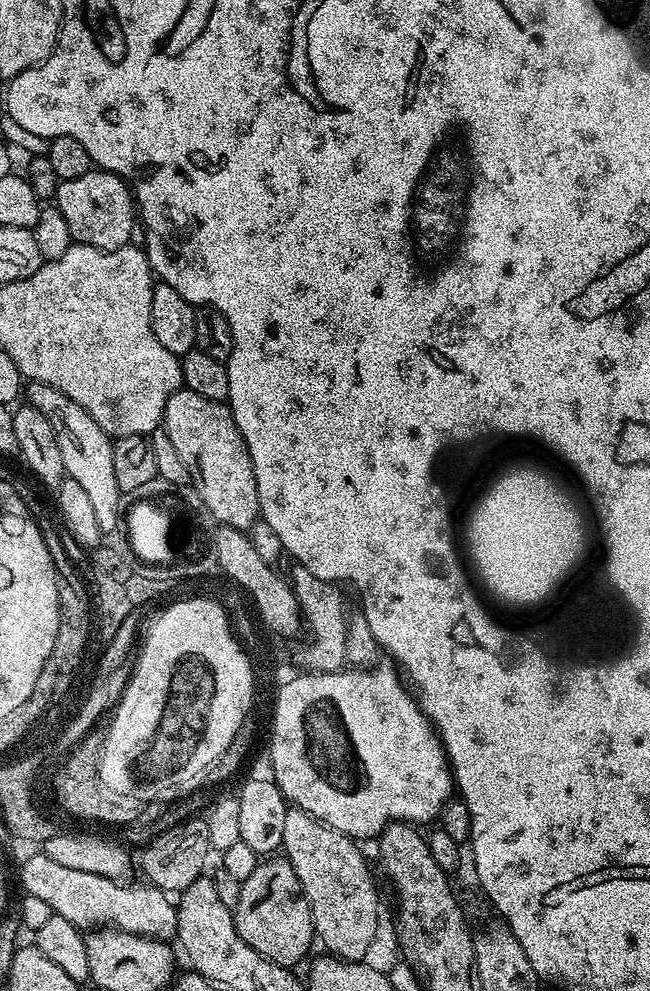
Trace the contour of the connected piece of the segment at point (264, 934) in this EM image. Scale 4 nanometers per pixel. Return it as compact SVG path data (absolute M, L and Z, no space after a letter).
M264 858L257 863L254 874L242 881L242 898L238 898L234 915L242 942L283 968L295 969L314 945L312 911L300 889L298 874L286 858Z

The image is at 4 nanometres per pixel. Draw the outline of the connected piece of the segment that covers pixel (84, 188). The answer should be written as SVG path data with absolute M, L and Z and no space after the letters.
M91 170L78 178L70 178L69 181L61 180L59 186L56 187L54 205L62 212L63 218L66 218L75 243L94 246L103 252L113 252L119 248L129 247L132 231L138 227L138 209L128 181L107 170Z

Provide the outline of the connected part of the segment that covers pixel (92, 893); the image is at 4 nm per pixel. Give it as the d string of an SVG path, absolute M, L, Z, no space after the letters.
M37 854L20 868L23 891L45 901L50 910L81 930L99 930L111 926L118 932L149 936L151 940L171 941L176 934L176 904L160 888L139 882L131 888L120 880L111 880L86 870L69 870L54 858Z

